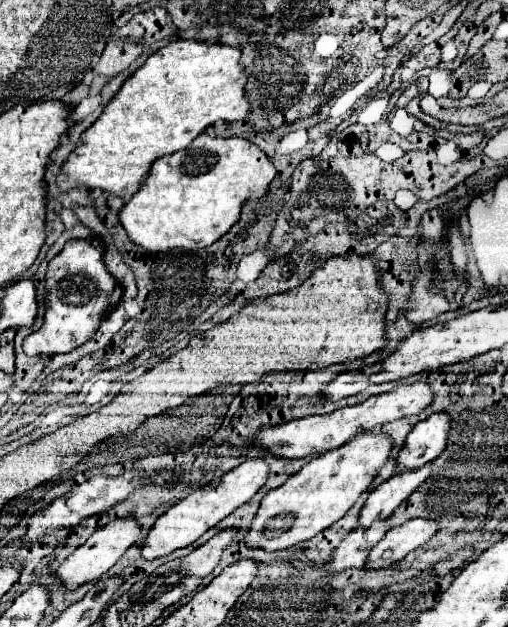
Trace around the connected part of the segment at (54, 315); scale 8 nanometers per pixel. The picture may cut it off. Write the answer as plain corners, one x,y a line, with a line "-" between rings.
68,240
64,250
48,264
48,310
42,328
24,340
24,352
28,356
54,356
86,344
96,334
100,320
110,312
110,296
116,286
116,278
104,266
102,246
90,240

